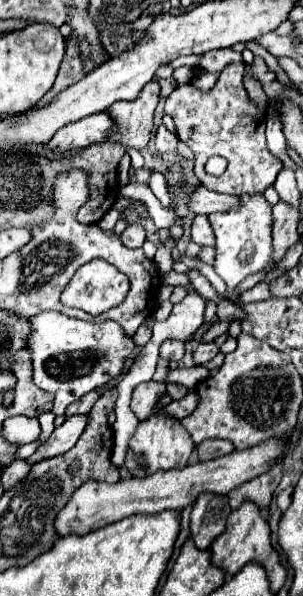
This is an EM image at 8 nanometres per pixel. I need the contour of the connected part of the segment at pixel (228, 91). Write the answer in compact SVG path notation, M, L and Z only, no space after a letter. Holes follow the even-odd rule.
M242 62L229 63L219 75L215 89L201 93L193 85L183 85L175 87L165 101L165 113L173 117L179 139L185 141L195 155L195 175L199 177L201 185L227 195L263 193L275 183L275 177L283 167L281 161L267 149L266 110L249 99L242 82L244 69ZM211 155L221 155L229 161L227 171L219 177L205 173L205 161Z

